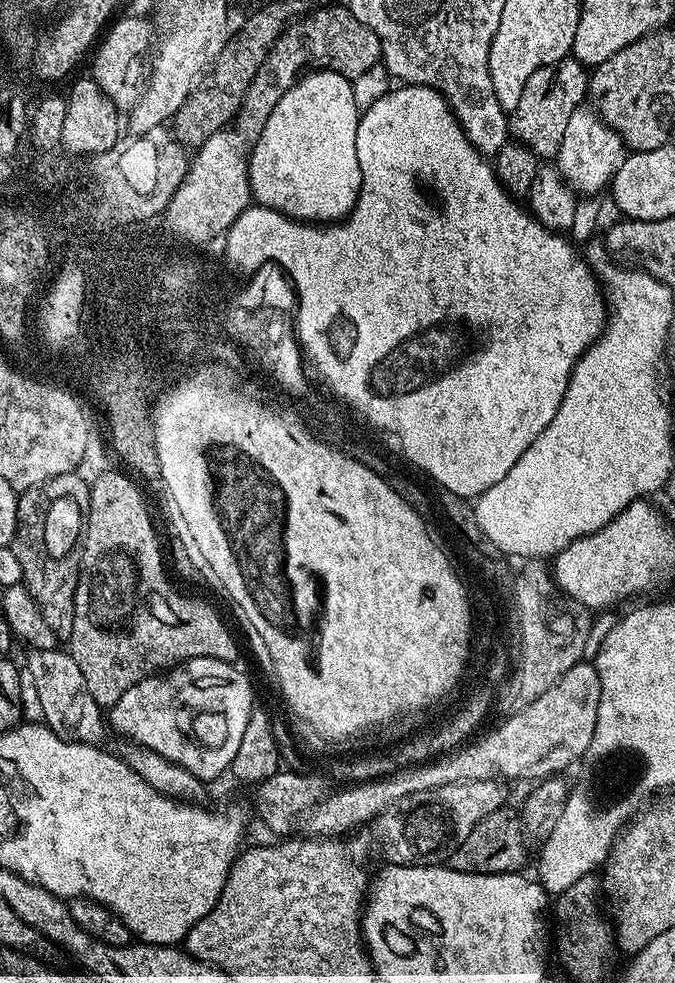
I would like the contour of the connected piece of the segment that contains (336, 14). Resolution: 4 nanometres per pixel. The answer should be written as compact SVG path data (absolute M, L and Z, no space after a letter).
M347 7L320 8L317 12L310 12L293 19L274 42L270 54L266 54L266 62L262 62L258 74L254 74L254 82L250 82L250 90L236 112L234 121L235 131L241 137L259 133L266 118L270 118L273 113L274 106L278 106L282 94L286 94L286 90L296 84L302 73L327 70L357 78L366 75L375 64L381 63L378 34L358 22L358 18L354 18Z

